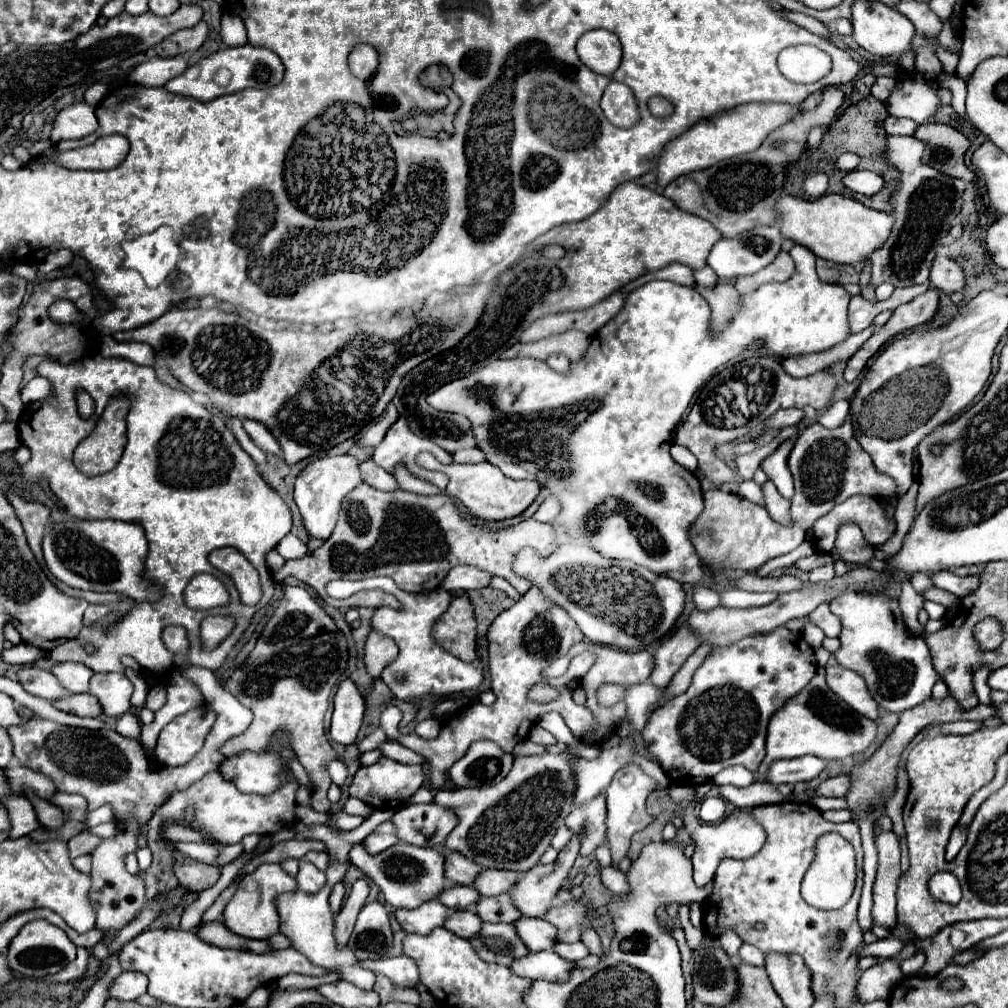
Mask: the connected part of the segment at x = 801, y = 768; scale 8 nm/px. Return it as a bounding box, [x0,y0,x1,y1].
[767,755,825,785]

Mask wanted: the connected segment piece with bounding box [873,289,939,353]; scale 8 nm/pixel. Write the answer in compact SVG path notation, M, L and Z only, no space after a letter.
M929 289L927 293L915 297L913 301L909 301L905 305L899 305L893 311L891 319L877 333L873 333L873 353L877 353L879 347L887 339L891 339L893 335L903 333L905 329L911 329L911 327L917 327L917 325L929 321L937 311L937 303L939 303L937 291Z

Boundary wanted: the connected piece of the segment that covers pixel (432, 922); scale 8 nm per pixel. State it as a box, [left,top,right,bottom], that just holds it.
[395,899,449,935]

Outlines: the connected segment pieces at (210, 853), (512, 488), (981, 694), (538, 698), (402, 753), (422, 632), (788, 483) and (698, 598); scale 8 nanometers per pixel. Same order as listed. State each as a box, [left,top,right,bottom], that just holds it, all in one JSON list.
[[171,841,219,865],[417,453,541,521],[973,665,991,703],[529,683,558,703],[377,741,423,763],[371,589,485,701],[761,435,799,499],[693,585,719,609]]

